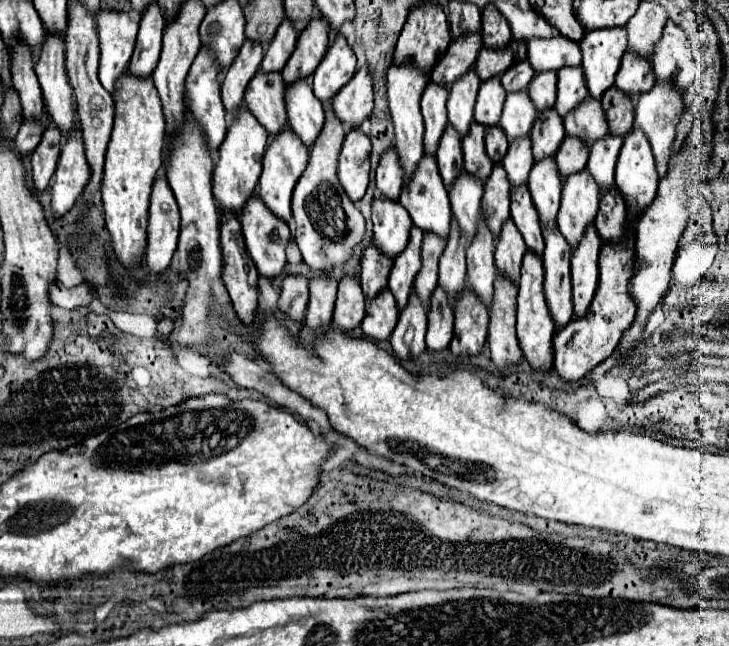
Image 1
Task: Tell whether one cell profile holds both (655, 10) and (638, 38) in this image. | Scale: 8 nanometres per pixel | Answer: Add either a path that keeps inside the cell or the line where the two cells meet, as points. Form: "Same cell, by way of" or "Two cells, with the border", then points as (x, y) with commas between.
Same cell, by way of (649, 28)

